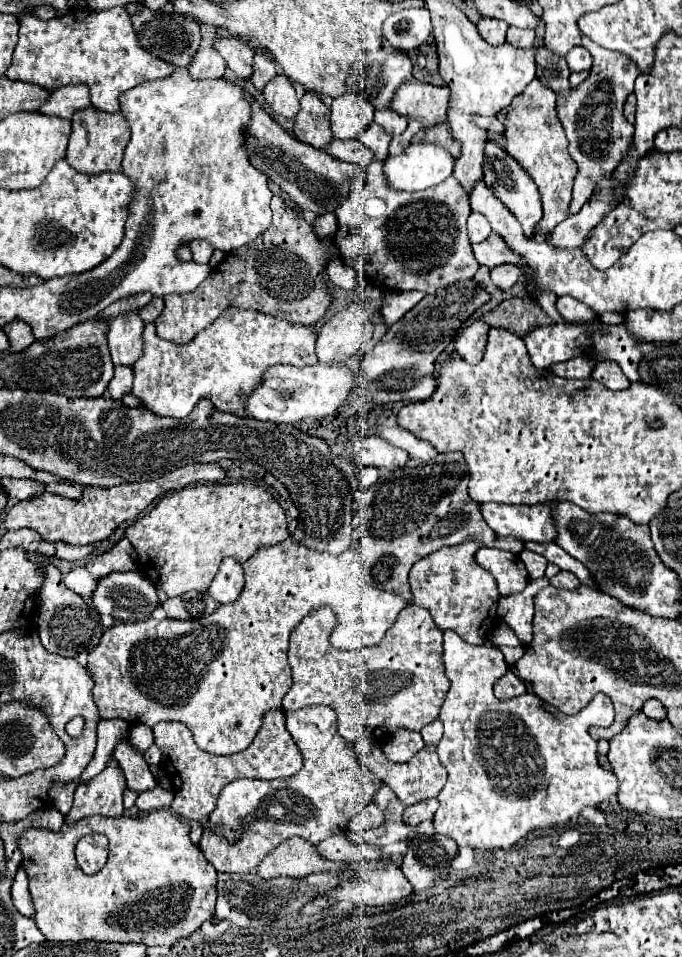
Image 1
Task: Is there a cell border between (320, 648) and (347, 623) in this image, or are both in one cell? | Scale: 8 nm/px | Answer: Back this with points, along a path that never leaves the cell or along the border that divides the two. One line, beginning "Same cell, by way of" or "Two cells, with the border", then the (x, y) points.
Two cells, with the border (330, 633), (330, 645), (342, 651), (351, 651), (377, 645), (384, 638), (386, 631), (394, 625), (400, 611), (403, 611), (409, 604)

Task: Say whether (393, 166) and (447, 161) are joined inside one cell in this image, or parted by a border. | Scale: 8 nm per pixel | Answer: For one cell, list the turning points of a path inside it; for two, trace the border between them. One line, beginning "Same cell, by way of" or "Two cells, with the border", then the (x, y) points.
Same cell, by way of (419, 162)

